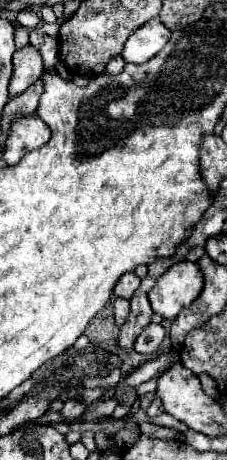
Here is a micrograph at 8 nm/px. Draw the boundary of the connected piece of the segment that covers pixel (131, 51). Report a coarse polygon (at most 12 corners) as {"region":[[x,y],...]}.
{"region":[[159,18],[131,34],[121,52],[127,64],[151,60],[171,38]]}

